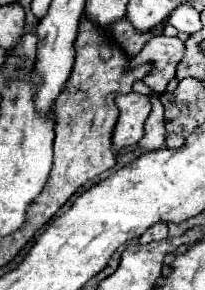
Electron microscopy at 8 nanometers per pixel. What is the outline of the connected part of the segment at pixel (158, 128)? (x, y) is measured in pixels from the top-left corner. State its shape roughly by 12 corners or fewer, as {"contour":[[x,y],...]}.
{"contour":[[149,94],[151,114],[139,146],[159,150],[165,146],[165,120],[159,94]]}

